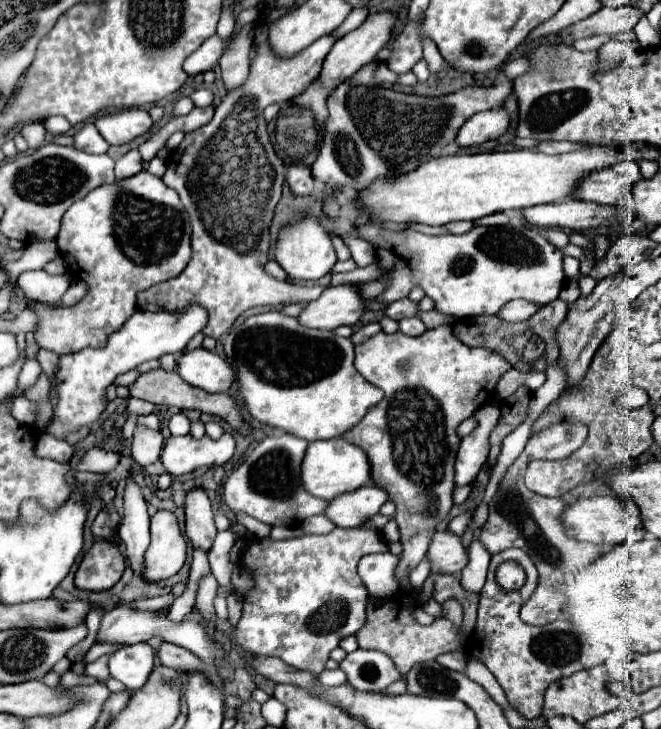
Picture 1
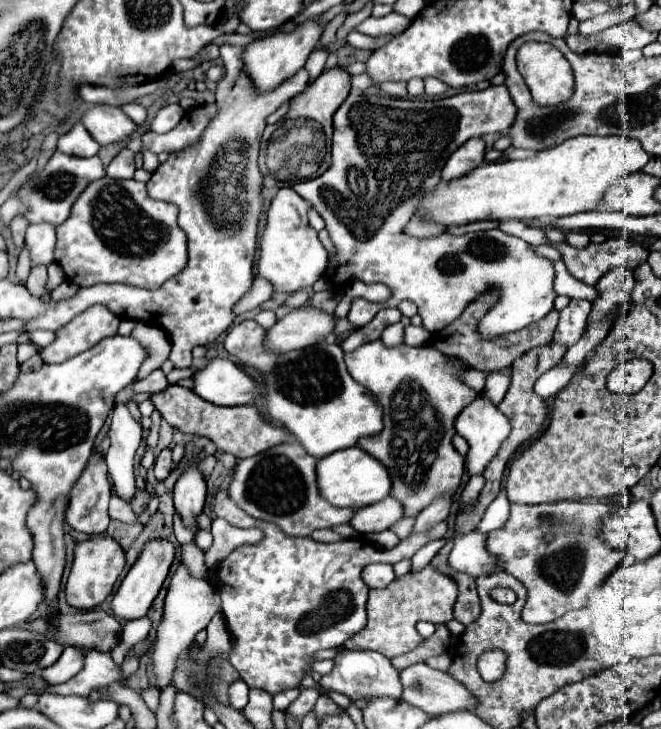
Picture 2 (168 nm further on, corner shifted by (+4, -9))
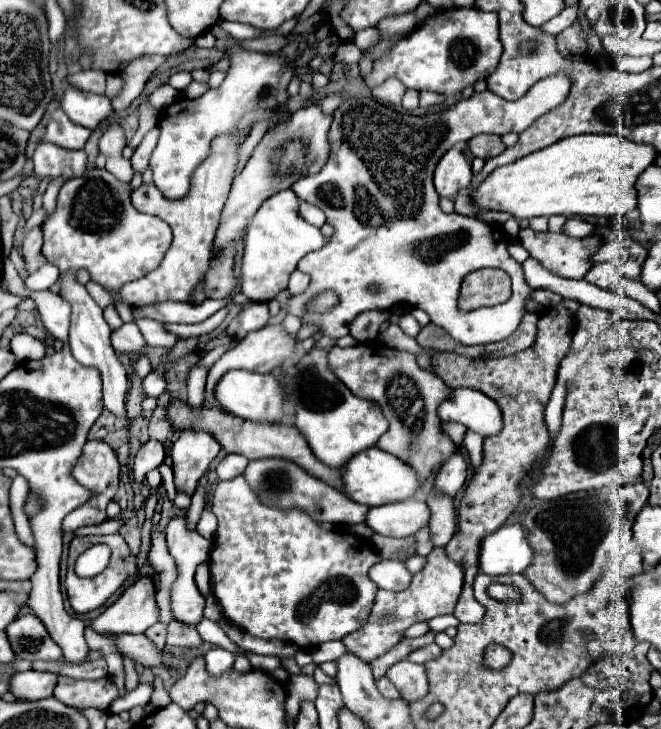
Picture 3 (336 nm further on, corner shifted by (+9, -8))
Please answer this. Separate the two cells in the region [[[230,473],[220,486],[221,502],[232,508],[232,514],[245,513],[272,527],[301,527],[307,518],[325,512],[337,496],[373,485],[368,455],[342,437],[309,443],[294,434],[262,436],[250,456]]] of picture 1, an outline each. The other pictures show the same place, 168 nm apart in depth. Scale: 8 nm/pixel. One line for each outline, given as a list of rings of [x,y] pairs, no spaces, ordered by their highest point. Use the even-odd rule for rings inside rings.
[[[294,434],[260,437],[250,456],[232,474],[228,472],[219,490],[221,502],[232,508],[232,514],[245,513],[272,527],[301,527],[307,518],[322,514],[329,501],[309,494],[302,483],[301,464],[308,445],[309,442]]]
[[[342,437],[309,443],[301,464],[301,478],[304,489],[309,494],[327,501],[337,499],[337,496],[345,495],[347,492],[373,485],[368,455],[360,446],[351,444]]]

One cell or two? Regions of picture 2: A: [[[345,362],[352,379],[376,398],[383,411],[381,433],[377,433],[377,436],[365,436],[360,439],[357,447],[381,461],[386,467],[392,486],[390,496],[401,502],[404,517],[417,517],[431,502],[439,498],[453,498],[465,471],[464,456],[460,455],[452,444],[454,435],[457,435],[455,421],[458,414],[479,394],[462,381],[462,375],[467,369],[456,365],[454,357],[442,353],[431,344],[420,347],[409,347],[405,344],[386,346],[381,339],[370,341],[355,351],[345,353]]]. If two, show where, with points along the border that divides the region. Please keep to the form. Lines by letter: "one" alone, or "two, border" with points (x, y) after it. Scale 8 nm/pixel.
A: one

